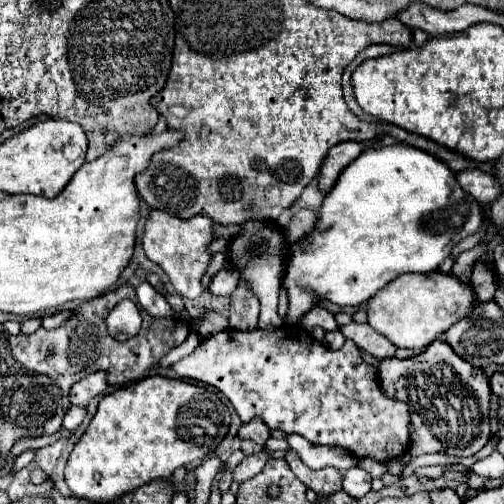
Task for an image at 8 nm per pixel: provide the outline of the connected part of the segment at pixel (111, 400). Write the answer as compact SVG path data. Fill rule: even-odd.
M161 375L145 377L99 401L95 417L69 455L65 483L77 499L117 501L155 477L169 479L175 469L205 459L219 445L221 431L225 437L229 421L223 401L203 385Z

